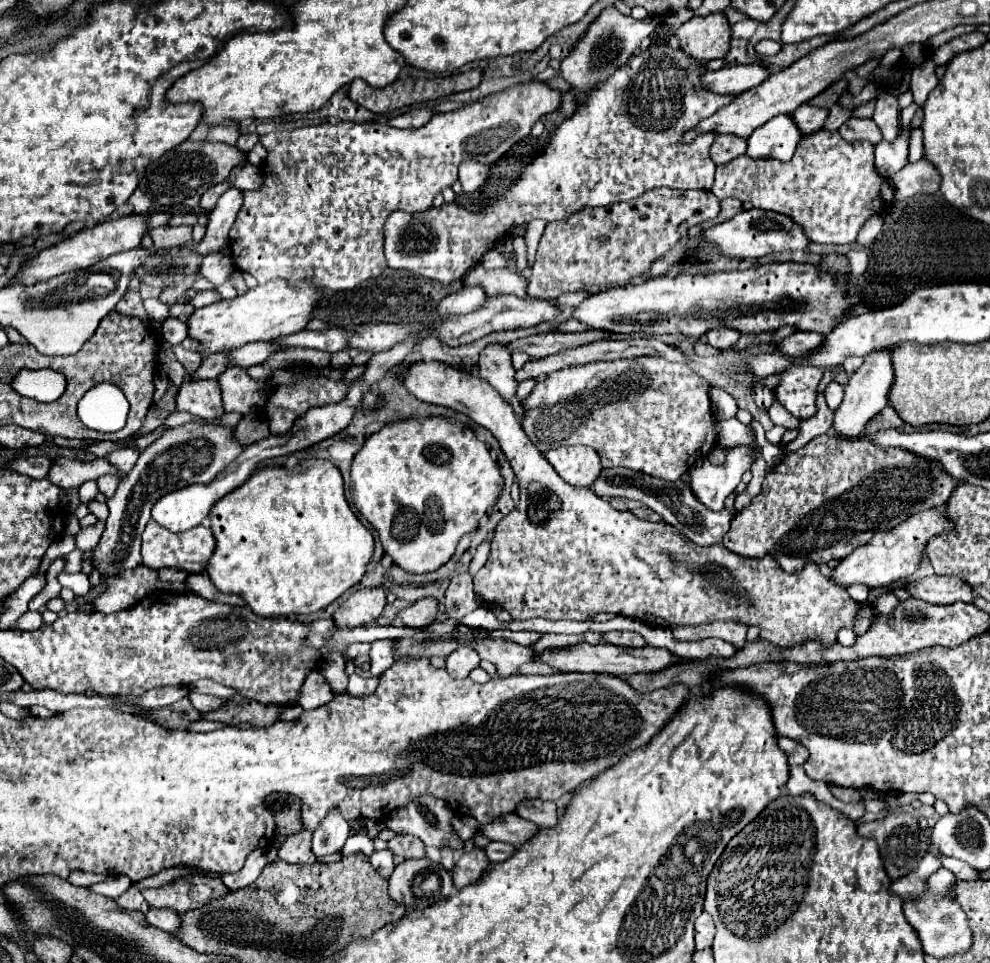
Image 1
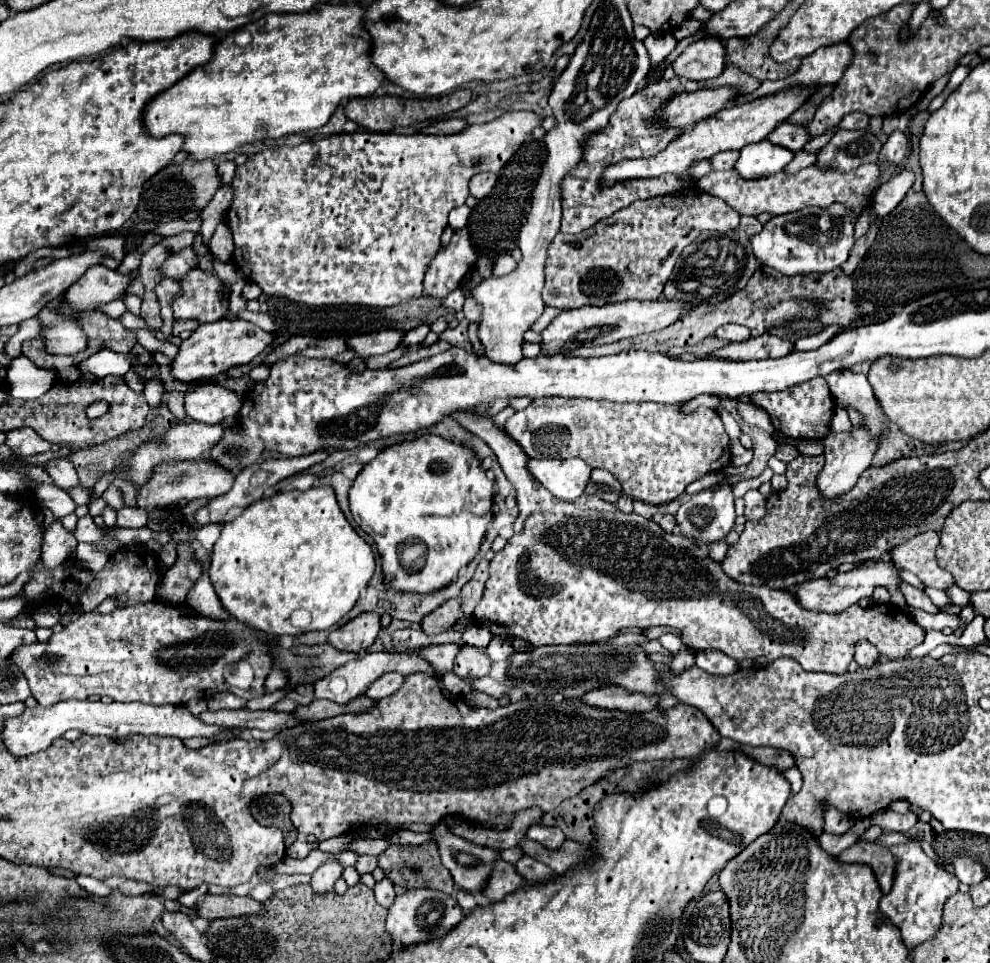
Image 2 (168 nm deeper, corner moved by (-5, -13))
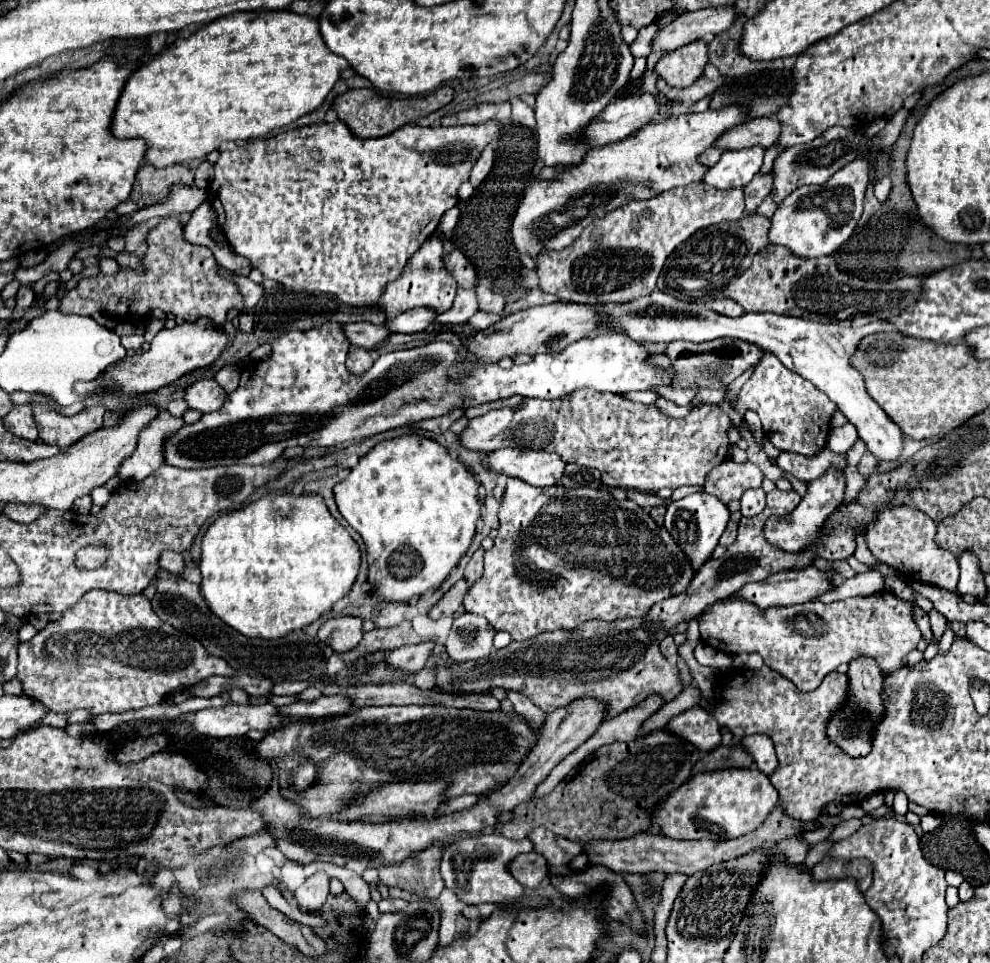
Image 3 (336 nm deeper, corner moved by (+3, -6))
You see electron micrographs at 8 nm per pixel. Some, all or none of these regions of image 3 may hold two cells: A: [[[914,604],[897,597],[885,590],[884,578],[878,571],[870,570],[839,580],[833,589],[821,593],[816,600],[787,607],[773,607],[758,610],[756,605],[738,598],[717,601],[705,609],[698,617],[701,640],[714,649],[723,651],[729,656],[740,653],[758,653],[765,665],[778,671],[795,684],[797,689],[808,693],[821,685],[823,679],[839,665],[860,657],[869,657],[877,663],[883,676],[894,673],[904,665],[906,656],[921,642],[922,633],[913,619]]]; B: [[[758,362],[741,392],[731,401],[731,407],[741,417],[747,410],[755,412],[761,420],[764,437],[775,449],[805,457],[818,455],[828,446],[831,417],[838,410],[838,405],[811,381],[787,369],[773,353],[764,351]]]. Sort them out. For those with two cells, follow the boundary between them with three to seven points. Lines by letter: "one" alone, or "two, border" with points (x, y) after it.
A: two, border (884, 590), (873, 591), (866, 595), (848, 596), (828, 603), (816, 600)
B: one

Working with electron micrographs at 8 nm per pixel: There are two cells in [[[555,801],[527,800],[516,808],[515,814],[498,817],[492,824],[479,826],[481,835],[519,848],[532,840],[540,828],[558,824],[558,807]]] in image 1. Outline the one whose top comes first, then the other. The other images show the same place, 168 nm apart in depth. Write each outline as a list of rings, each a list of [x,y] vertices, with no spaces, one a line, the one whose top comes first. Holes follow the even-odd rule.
[[[527,800],[516,808],[515,815],[523,817],[525,821],[533,821],[540,828],[551,828],[558,824],[558,807],[555,801]]]
[[[515,814],[498,817],[492,820],[492,824],[479,826],[481,835],[488,837],[491,841],[499,841],[514,845],[519,848],[532,840],[540,827],[533,821],[525,821],[523,817]]]

